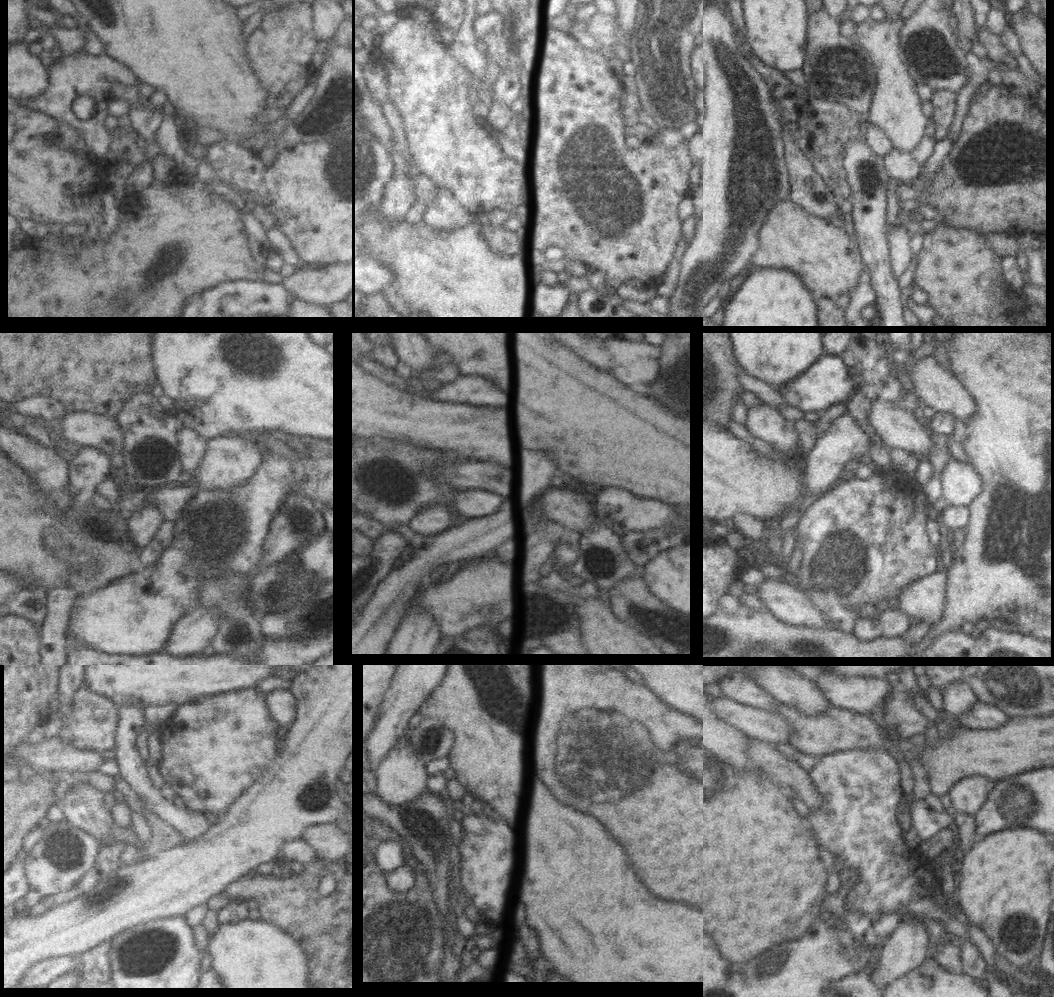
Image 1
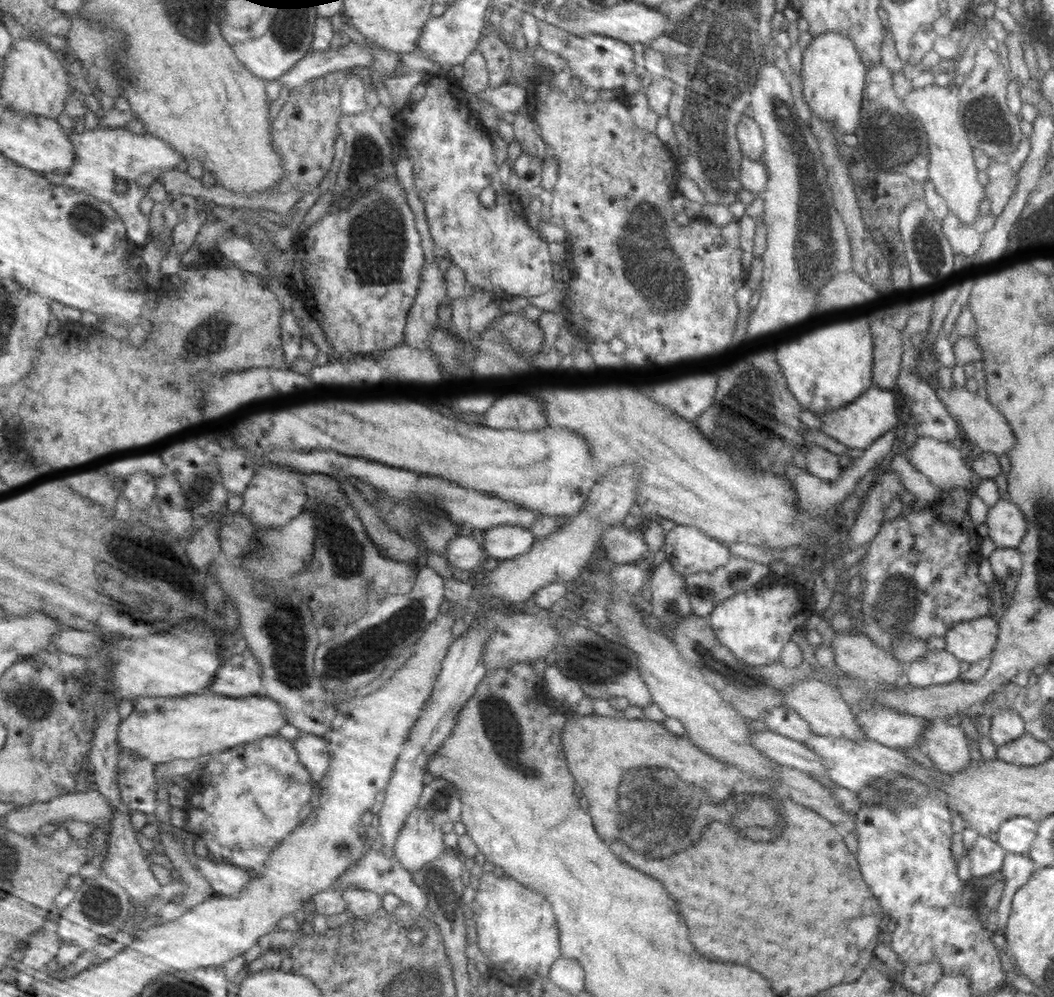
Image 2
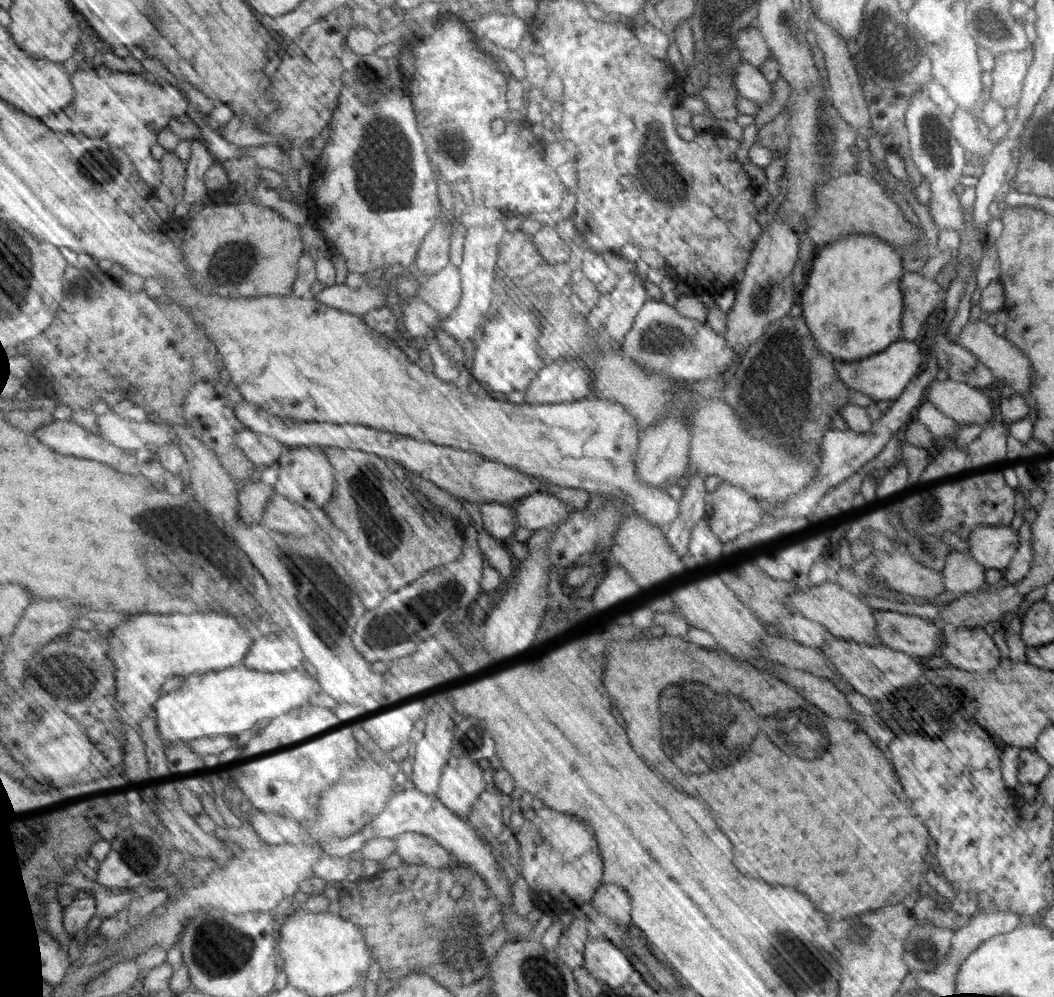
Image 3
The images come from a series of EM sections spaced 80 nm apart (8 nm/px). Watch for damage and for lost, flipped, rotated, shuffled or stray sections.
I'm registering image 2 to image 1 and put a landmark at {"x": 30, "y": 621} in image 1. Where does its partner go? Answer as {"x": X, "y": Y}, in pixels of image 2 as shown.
{"x": 87, "y": 662}

